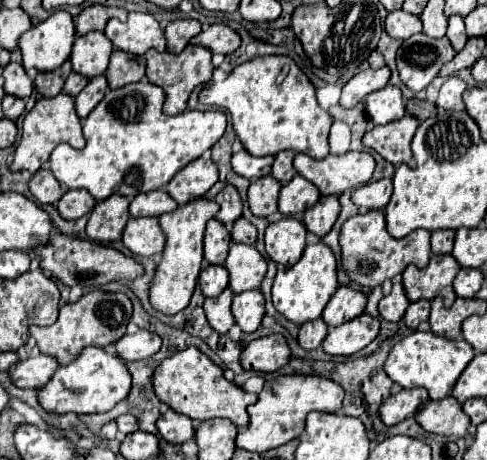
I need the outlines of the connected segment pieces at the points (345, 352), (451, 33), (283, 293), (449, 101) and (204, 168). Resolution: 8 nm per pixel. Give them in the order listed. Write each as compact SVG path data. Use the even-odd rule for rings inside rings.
M363 313L357 319L351 319L349 323L331 327L325 341L321 343L321 349L327 355L349 357L367 347L377 337L377 333L379 333L379 319Z
M451 15L449 17L449 27L447 27L447 39L451 41L451 47L455 51L461 51L467 43L467 33L465 33L465 23L463 23L463 17L459 15Z
M325 243L305 247L303 257L289 267L279 265L273 281L273 305L275 309L295 325L319 319L327 301L337 291L337 261L333 251Z
M449 77L441 91L439 91L439 99L437 99L437 107L443 107L443 109L455 109L455 111L463 111L465 105L463 105L463 91L467 89L467 85L459 79L459 77Z
M199 157L195 159L195 163L183 167L183 171L175 175L175 179L171 179L171 183L167 185L167 193L179 205L185 205L193 199L203 197L217 183L217 179L217 165L213 161L205 161Z

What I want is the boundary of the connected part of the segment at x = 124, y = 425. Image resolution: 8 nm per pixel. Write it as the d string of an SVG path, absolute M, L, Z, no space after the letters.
M119 415L115 419L115 423L117 423L117 429L119 429L119 435L127 435L127 433L133 433L133 431L139 429L137 419L133 415Z

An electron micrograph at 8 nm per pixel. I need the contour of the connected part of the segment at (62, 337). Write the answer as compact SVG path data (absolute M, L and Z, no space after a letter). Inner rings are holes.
M91 291L83 295L77 303L67 303L59 309L59 317L49 327L31 325L31 337L37 341L37 347L43 355L51 355L57 359L59 365L67 365L79 355L85 347L105 347L115 343L125 335L127 323L131 319L133 305L125 293L105 293L105 291Z

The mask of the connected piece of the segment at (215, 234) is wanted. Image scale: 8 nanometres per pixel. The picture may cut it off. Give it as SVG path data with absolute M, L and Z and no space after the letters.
M211 219L207 223L207 231L205 231L205 259L207 259L207 263L223 265L227 259L229 243L231 243L231 235L225 229L225 225L219 223L217 219Z

